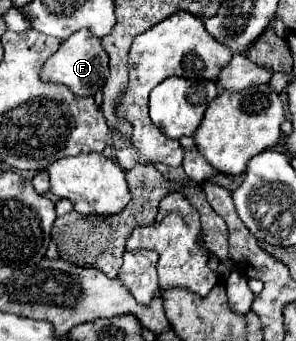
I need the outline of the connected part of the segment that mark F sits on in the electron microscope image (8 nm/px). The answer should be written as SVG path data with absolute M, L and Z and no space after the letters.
M76 31L66 41L60 43L60 49L44 63L40 79L46 83L66 85L76 97L92 97L100 91L108 79L108 55L100 45L100 39L90 35L90 31Z

